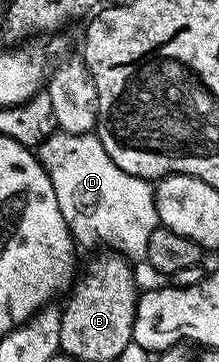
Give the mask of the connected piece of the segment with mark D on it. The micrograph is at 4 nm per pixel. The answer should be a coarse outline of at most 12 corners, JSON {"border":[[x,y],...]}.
{"border":[[54,130],[35,154],[78,246],[146,262],[152,182],[93,133]]}

